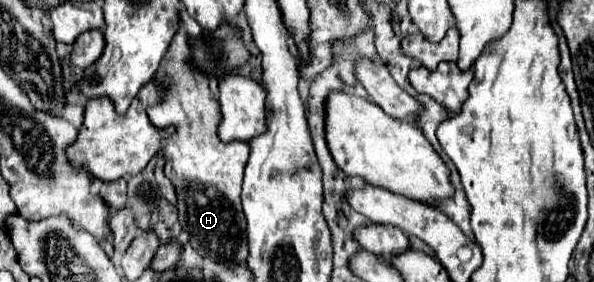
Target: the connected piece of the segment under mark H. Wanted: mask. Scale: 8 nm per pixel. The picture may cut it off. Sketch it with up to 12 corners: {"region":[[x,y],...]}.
{"region":[[181,25],[149,107],[173,125],[165,175],[201,257],[249,255],[243,141],[219,141],[221,109],[189,63]]}

